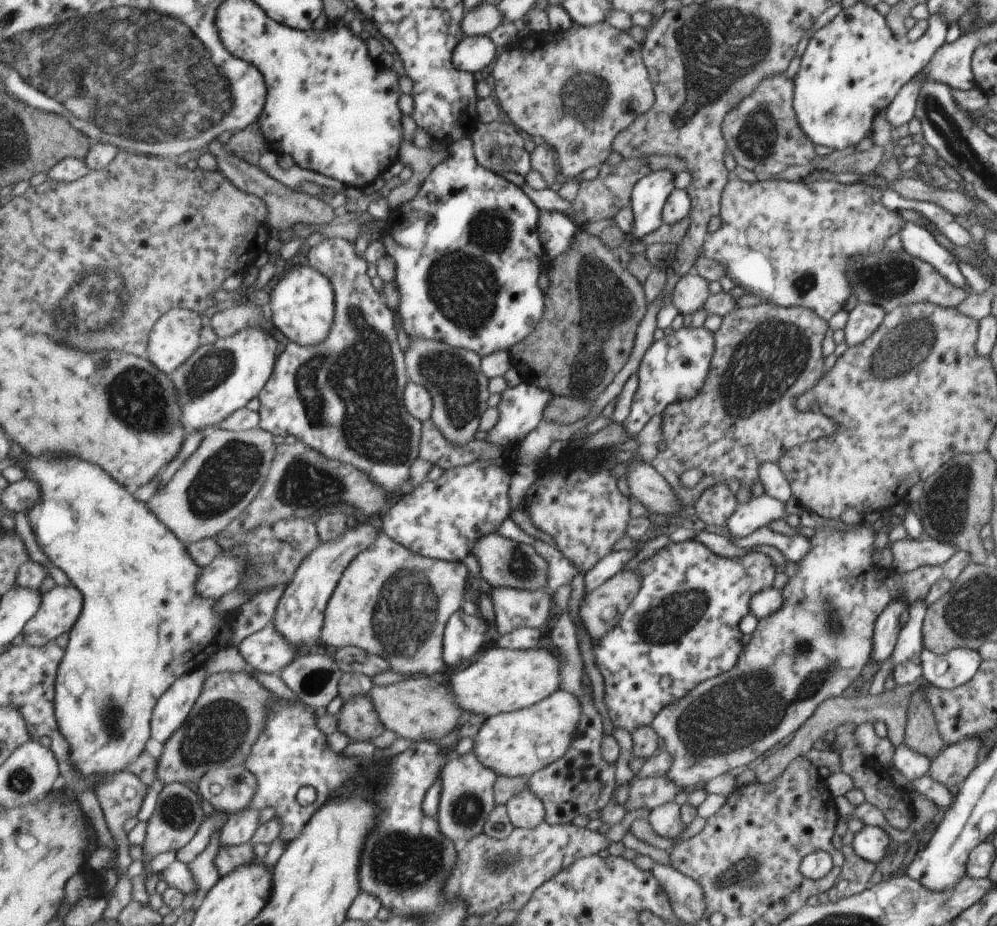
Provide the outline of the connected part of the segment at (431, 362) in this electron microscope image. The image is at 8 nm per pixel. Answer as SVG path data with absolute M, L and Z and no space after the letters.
M408 336L408 342L405 357L408 365L406 372L409 372L410 380L430 390L430 394L443 393L444 398L438 398L438 402L432 407L432 422L449 443L463 447L474 440L476 432L480 430L481 416L488 407L486 402L490 395L489 378L481 371L481 356L470 349L451 347L448 343L422 337Z

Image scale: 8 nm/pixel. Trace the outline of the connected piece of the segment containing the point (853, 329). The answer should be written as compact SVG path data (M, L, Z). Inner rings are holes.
M858 301L854 309L849 312L849 319L844 328L844 342L850 347L864 342L878 330L880 325L884 324L888 315L882 305Z

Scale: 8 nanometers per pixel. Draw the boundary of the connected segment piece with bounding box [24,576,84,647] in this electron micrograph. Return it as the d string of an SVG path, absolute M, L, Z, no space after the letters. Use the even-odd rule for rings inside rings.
M62 576L62 580L66 580L66 584L51 583L46 587L40 612L26 625L24 636L31 645L48 647L55 644L60 636L72 632L82 616L84 594L70 576Z

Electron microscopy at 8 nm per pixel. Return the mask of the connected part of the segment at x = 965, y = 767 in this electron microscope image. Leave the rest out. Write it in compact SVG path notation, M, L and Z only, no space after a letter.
M968 739L944 746L941 753L931 760L929 775L932 780L946 788L960 786L976 768L981 742L978 739Z

